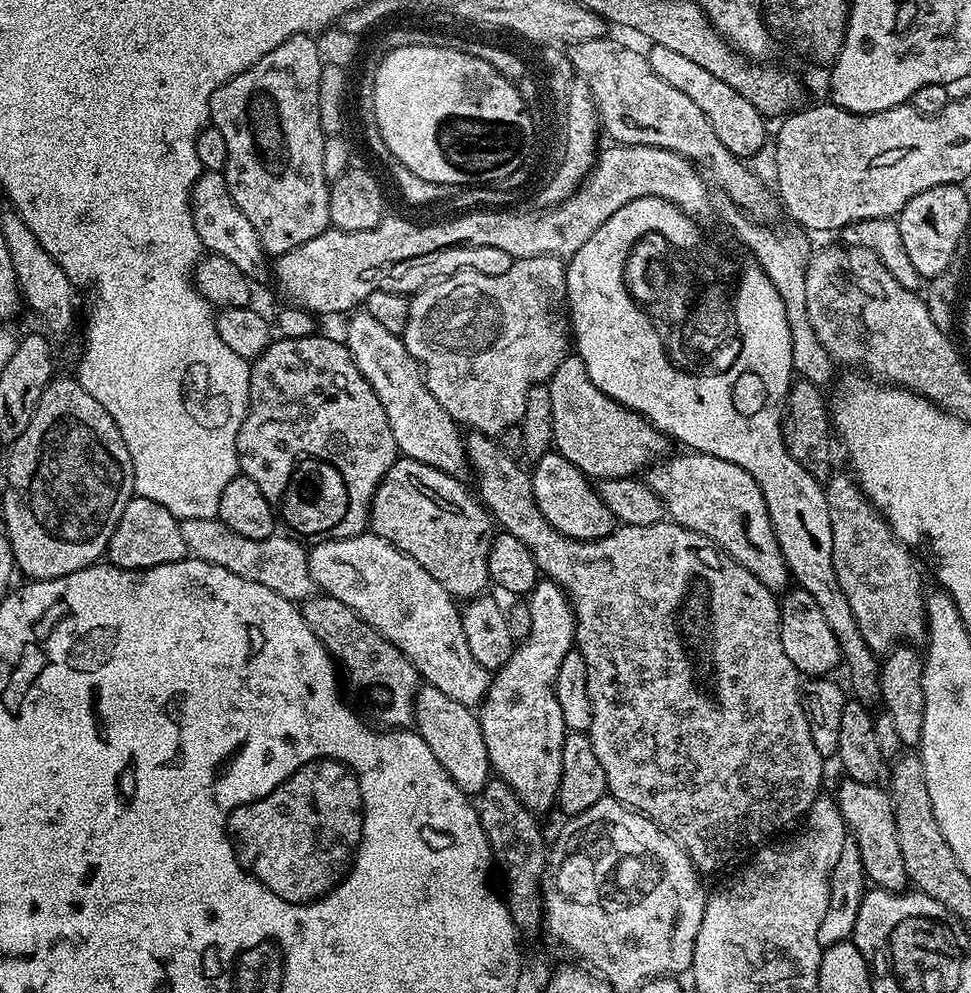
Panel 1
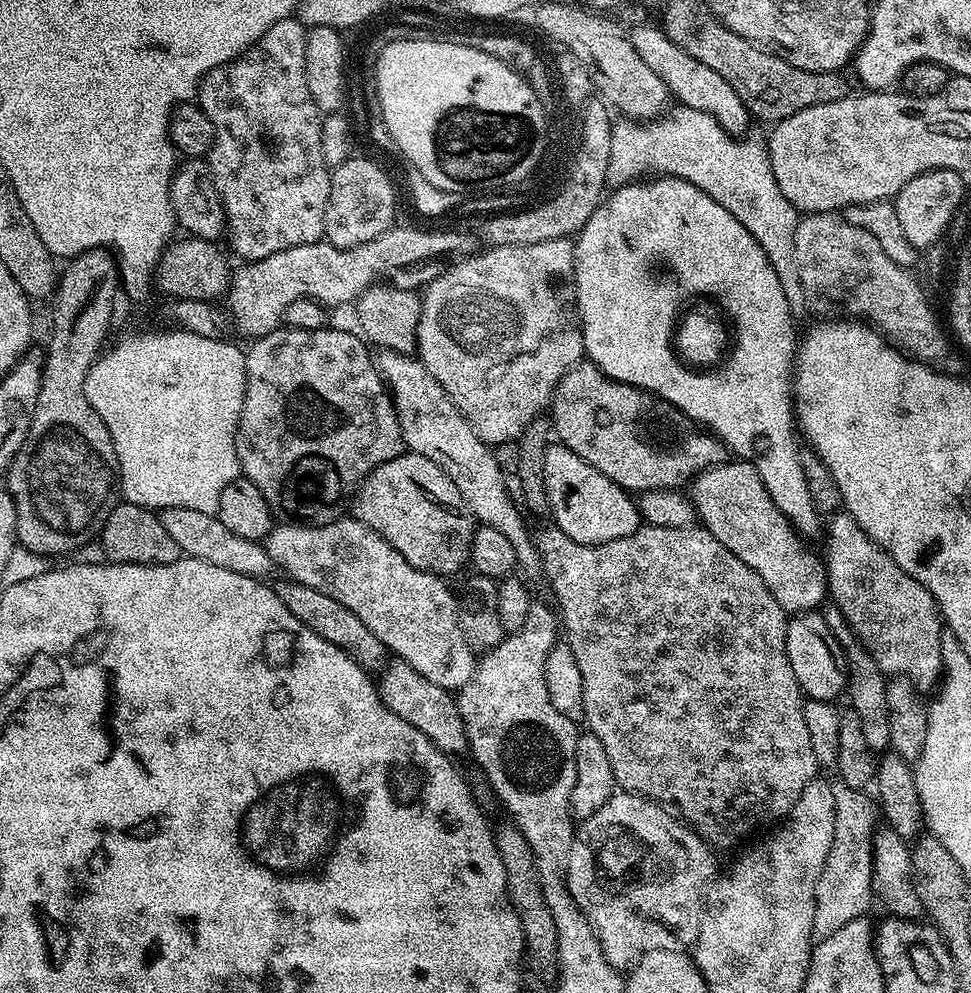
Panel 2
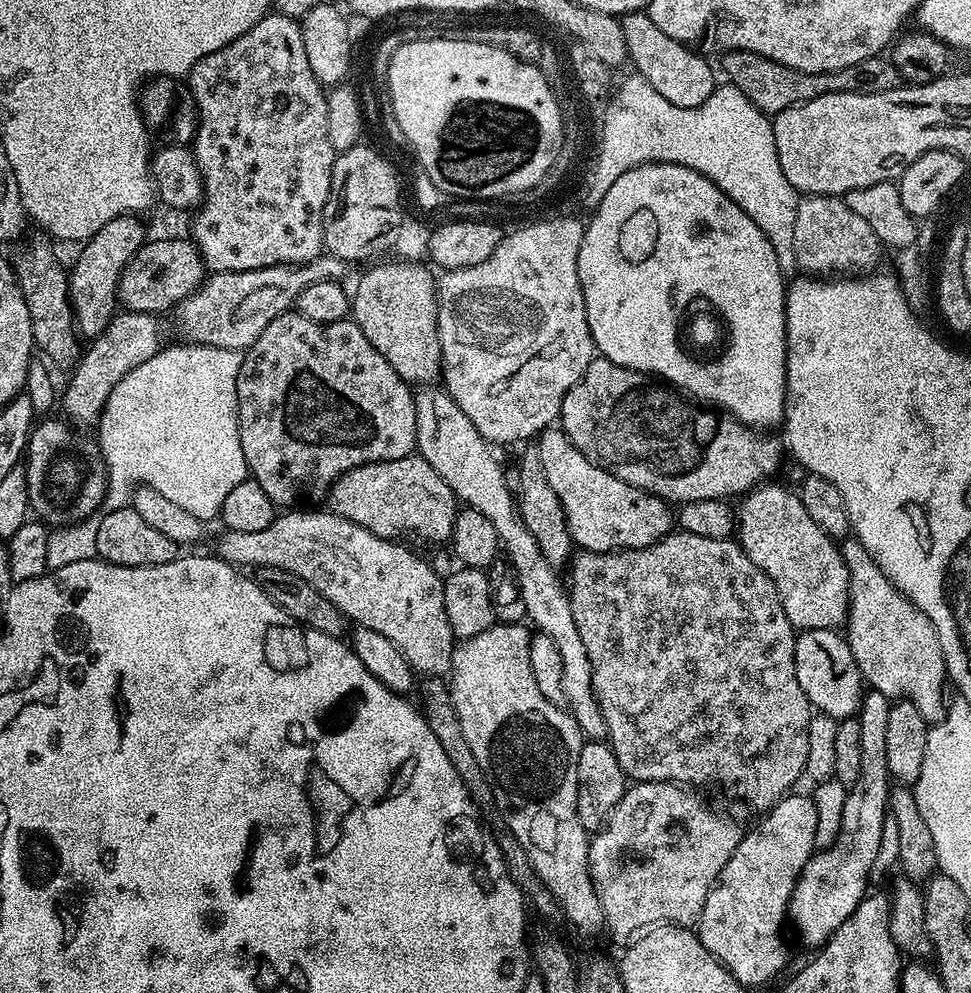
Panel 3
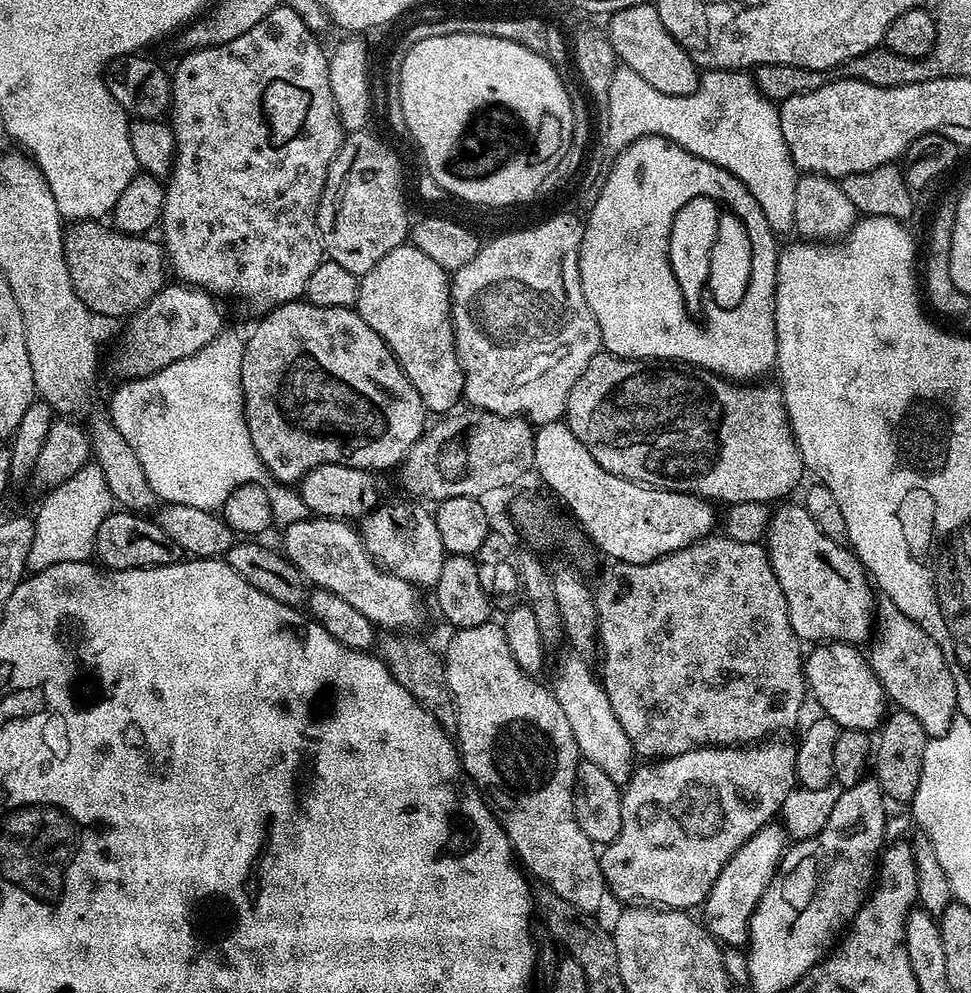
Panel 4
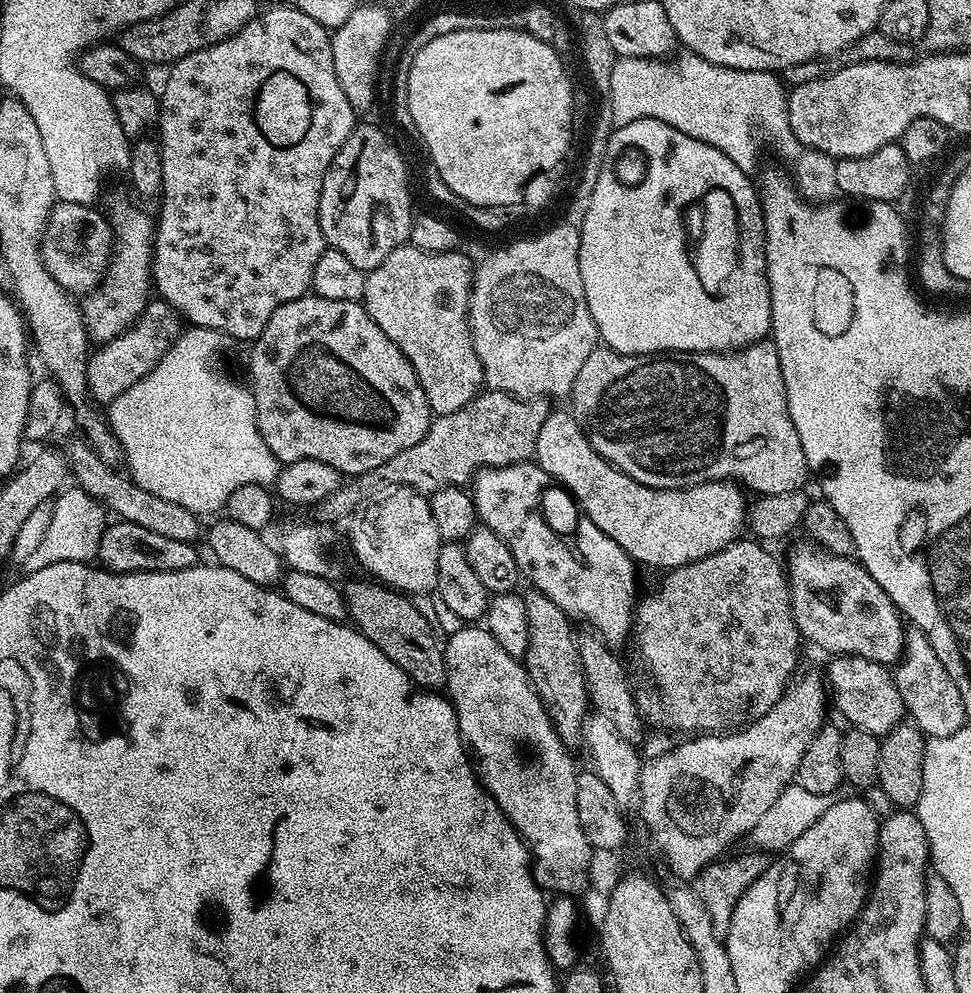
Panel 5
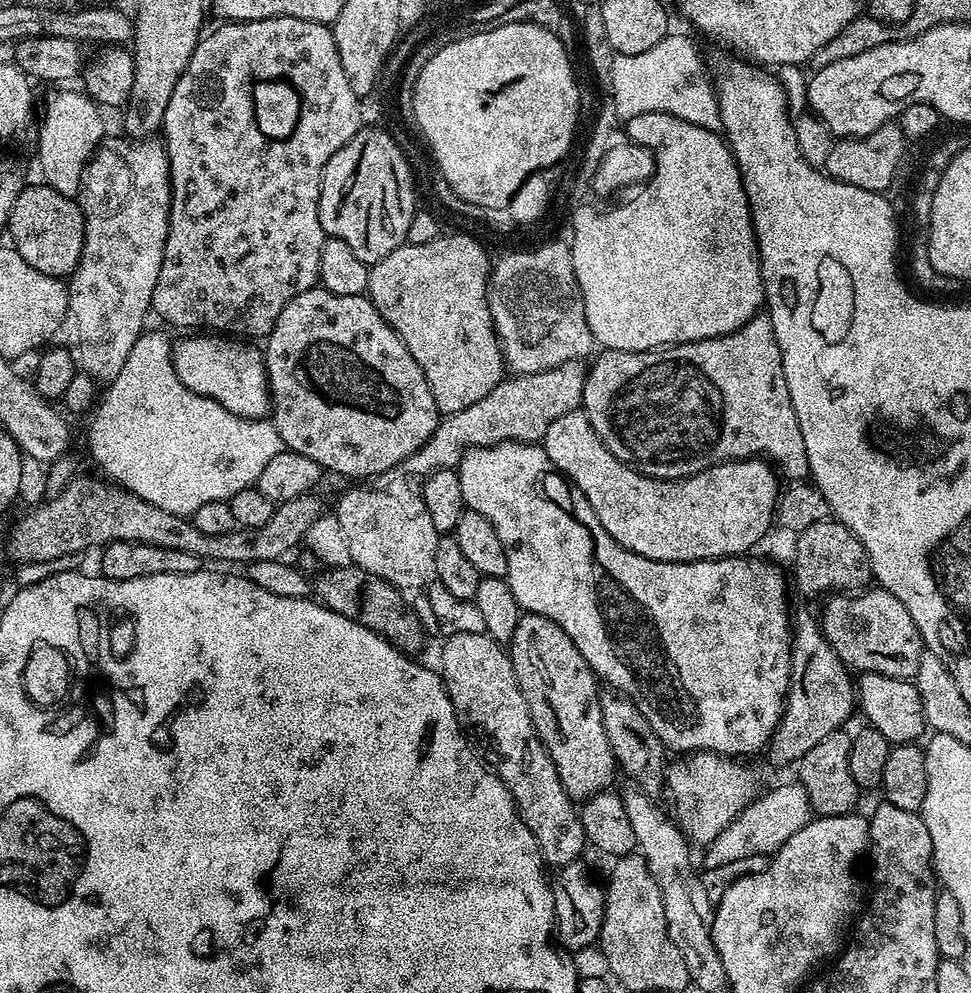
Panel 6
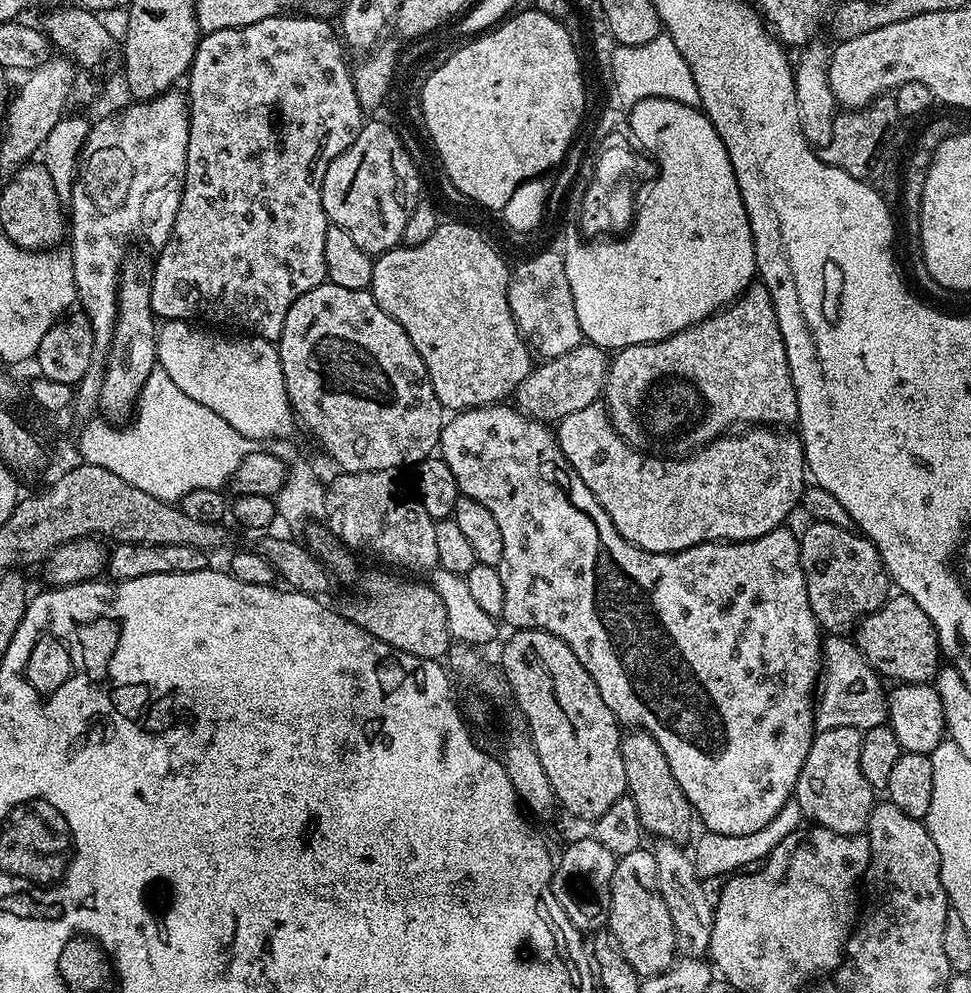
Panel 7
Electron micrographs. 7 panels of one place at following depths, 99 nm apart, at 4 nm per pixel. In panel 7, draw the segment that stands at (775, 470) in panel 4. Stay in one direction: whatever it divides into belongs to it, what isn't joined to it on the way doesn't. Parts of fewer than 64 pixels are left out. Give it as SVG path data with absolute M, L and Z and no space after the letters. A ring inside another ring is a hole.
M759 282L753 284L743 294L726 308L721 308L713 316L707 316L702 322L682 330L665 340L655 340L649 344L635 344L619 349L611 357L608 366L608 377L602 393L603 403L608 409L614 430L631 448L638 452L659 456L661 458L683 458L691 456L698 448L703 448L711 440L717 440L729 431L728 424L736 426L792 426L798 421L798 398L790 378L790 366L786 358L786 346L782 342L782 334L778 330L778 322L774 314L774 302L770 294Z

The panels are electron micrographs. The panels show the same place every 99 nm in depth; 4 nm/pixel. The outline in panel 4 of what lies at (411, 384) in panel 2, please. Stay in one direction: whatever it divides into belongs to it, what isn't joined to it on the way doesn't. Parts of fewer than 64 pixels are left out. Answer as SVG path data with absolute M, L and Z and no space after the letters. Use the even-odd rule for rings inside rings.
M579 654L571 655L561 662L560 677L554 683L558 706L562 706L570 722L570 730L574 730L574 742L578 742L581 757L602 766L602 770L606 770L616 784L627 785L638 764L636 751L630 738L626 738L626 730L622 730L622 722L618 722L614 715L610 698L606 698L606 690L593 665L591 668L589 661Z

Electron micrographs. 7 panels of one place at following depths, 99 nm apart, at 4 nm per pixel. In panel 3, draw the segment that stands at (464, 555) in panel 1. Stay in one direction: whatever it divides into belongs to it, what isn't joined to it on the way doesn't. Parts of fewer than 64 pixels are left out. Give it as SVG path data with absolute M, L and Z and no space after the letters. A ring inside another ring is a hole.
M413 454L397 460L359 464L343 472L328 490L326 508L383 540L396 542L404 538L400 536L413 536L428 544L440 544L443 540L451 541L458 501L438 470L419 454Z

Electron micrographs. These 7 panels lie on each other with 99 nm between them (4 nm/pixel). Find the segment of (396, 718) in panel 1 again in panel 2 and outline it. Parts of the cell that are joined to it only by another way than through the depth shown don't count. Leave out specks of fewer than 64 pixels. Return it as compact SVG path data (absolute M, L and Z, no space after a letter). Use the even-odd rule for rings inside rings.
M291 578L283 579L274 584L274 591L282 606L286 606L286 610L290 610L294 618L301 620L310 630L314 630L314 634L326 638L326 642L338 646L350 658L357 660L365 670L383 669L386 663L384 643L368 629L362 618L358 618L358 614L354 614L354 610L346 610L346 606L342 606L342 602L334 602L330 594L322 594L310 586L302 586L302 582Z

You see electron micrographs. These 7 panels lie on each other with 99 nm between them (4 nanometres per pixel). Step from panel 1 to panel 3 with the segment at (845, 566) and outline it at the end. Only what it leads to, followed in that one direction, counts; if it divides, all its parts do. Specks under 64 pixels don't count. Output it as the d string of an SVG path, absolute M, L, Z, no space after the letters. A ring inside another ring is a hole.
M845 539L842 551L848 567L846 639L861 681L871 691L880 692L893 701L910 701L918 706L918 714L922 714L924 720L943 720L946 711L944 691L950 688L950 681L934 622L930 622L930 618L926 618L926 614L907 600L886 574L882 574L878 562L874 562L859 540Z

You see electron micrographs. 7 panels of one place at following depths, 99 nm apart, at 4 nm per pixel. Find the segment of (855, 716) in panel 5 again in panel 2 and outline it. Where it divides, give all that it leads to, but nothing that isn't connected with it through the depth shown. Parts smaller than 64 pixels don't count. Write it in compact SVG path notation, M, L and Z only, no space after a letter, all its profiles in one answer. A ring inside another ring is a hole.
M819 611L801 612L793 615L788 621L786 630L786 654L790 658L790 666L794 670L794 678L798 678L801 692L809 700L835 701L836 695L845 691L848 682L848 667L842 654L842 646L830 634L823 615Z

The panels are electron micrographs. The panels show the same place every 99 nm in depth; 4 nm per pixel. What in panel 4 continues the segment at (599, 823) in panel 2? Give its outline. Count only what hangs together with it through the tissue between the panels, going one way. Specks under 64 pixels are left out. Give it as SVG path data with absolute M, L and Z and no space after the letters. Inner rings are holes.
M772 738L767 742L757 743L755 746L729 746L726 748L695 748L694 750L687 752L686 754L682 754L681 756L667 756L664 760L658 760L647 765L649 768L643 768L643 766L637 767L635 771L633 771L632 779L628 781L626 787L622 792L622 830L618 834L618 838L614 841L613 844L607 845L599 853L600 857L600 869L602 870L602 874L604 875L604 882L609 893L612 893L619 899L621 902L639 902L644 906L664 906L669 902L668 900L668 888L676 888L680 884L680 876L692 876L692 892L696 896L700 896L699 898L707 897L708 891L712 889L714 886L714 882L718 878L718 874L722 874L722 870L724 868L729 867L732 856L736 853L742 845L753 836L754 833L757 832L759 828L766 827L767 824L773 823L774 817L779 813L780 808L786 802L786 798L791 794L792 789L797 787L796 783L796 744L790 742L787 744L784 741L784 738Z

